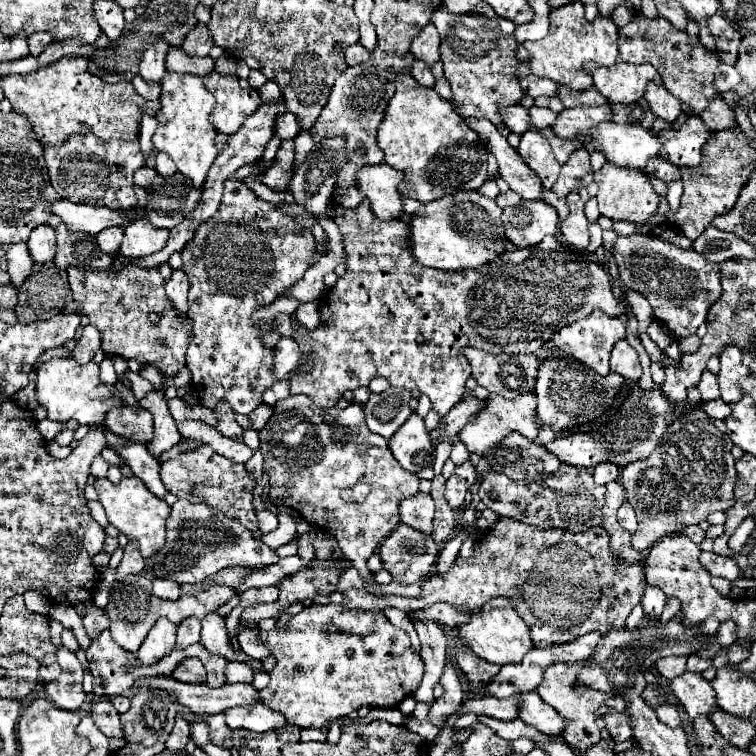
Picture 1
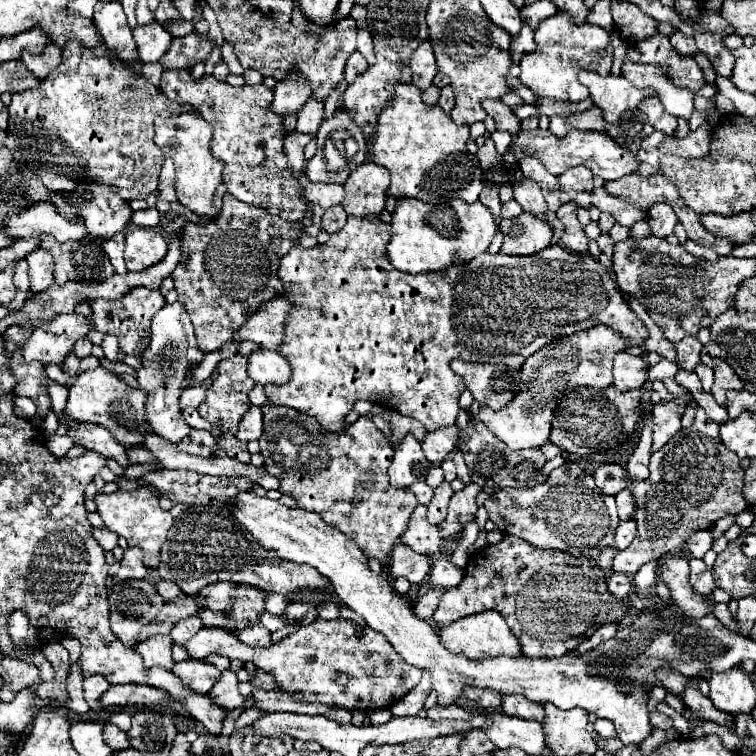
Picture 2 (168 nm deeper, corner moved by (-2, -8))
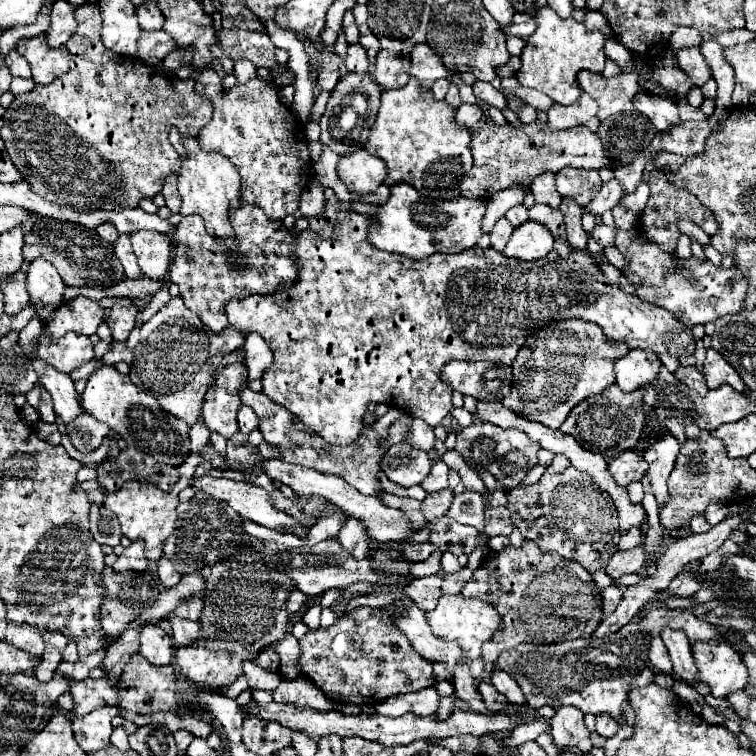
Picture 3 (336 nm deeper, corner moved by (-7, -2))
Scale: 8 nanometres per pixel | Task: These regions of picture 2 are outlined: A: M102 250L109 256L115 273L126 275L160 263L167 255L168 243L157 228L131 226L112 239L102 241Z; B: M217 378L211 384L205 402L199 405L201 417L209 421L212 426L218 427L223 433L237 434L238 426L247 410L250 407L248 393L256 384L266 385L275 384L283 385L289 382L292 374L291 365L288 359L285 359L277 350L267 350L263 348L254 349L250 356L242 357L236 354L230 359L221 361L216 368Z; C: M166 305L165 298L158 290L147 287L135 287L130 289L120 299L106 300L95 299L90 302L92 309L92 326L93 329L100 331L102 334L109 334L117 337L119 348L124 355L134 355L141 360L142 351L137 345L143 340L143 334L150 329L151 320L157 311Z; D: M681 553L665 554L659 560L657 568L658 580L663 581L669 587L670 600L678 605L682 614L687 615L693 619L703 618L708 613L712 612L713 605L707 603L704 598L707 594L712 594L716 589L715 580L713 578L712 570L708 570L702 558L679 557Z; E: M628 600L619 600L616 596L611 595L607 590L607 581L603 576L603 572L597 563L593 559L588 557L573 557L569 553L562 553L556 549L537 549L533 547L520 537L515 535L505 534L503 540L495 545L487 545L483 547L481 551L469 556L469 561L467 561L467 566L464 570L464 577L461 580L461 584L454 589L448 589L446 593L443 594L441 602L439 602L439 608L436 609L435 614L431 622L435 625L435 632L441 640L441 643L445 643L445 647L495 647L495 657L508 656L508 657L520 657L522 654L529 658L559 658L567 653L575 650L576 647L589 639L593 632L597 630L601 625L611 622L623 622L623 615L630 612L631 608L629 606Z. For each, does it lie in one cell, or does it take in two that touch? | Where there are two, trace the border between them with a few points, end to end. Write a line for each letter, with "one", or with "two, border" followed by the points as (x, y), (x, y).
A: two, border (124, 232), (123, 257), (128, 271)
B: two, border (248, 357), (247, 374), (255, 384)
C: one
D: two, border (689, 557), (687, 560), (688, 583), (694, 591), (703, 596)
E: two, border (435, 626), (447, 624), (456, 618), (482, 610), (496, 610), (516, 637), (522, 653)

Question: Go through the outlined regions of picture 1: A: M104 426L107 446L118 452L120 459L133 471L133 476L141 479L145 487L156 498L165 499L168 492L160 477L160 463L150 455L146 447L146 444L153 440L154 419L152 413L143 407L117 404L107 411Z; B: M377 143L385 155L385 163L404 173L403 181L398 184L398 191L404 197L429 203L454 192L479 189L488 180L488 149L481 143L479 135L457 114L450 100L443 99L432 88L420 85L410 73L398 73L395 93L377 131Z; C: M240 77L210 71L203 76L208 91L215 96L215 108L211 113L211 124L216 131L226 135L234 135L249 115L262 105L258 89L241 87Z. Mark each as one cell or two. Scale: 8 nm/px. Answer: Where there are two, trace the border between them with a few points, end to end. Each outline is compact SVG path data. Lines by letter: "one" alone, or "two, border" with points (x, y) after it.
A: two, border (106, 430), (108, 429), (119, 436), (145, 444)
B: one
C: one

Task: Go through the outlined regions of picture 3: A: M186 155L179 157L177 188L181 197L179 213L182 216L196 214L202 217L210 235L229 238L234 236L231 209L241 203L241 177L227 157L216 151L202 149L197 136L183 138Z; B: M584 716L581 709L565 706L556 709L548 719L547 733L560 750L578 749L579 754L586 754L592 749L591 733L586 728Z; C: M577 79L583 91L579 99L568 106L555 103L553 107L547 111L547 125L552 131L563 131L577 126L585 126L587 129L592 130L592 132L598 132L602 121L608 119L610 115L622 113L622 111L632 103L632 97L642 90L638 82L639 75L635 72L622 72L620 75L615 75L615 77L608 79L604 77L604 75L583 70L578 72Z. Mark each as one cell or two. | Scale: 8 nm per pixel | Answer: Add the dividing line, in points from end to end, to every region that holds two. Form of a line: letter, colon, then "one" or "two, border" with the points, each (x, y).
A: one
B: one
C: two, border (583, 92), (587, 92), (597, 103), (596, 116), (600, 122)

